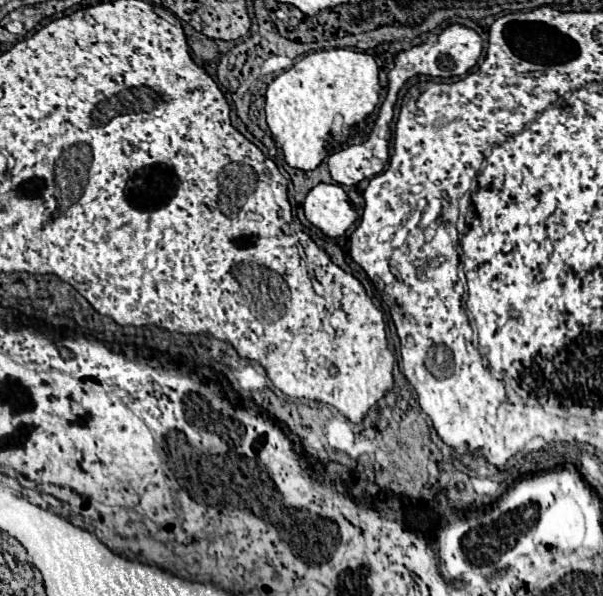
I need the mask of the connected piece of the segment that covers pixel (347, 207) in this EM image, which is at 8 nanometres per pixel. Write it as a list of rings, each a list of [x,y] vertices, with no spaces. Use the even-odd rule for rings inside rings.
[[[339,184],[315,186],[303,202],[305,218],[329,238],[343,236],[357,220],[357,212],[349,196]]]

